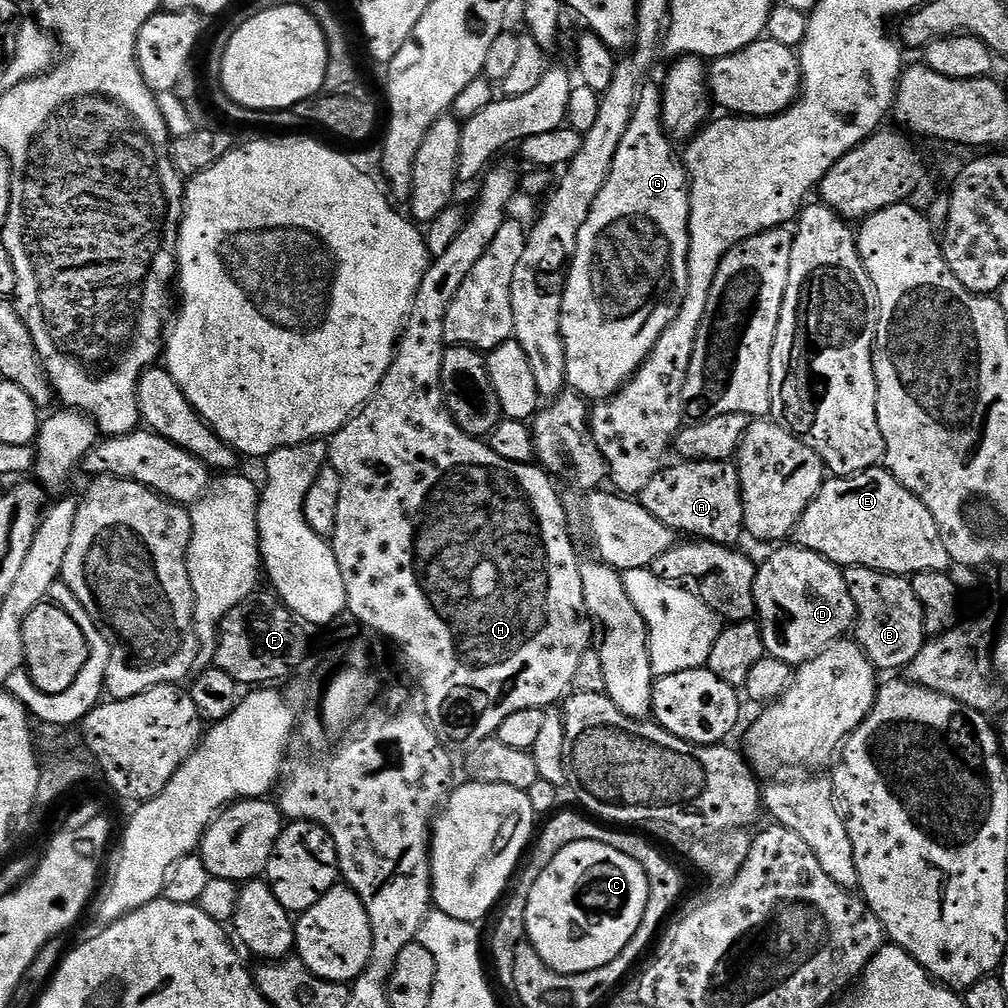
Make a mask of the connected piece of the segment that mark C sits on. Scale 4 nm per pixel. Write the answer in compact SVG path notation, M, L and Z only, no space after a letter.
M579 840L554 854L554 862L538 874L538 882L528 895L526 906L526 940L538 950L542 962L562 974L582 974L590 970L598 970L598 966L606 966L606 962L614 962L618 954L630 938L634 938L634 930L642 922L642 914L646 914L646 898L648 897L648 879L634 862L622 850L614 850L614 846L602 846L602 842Z

